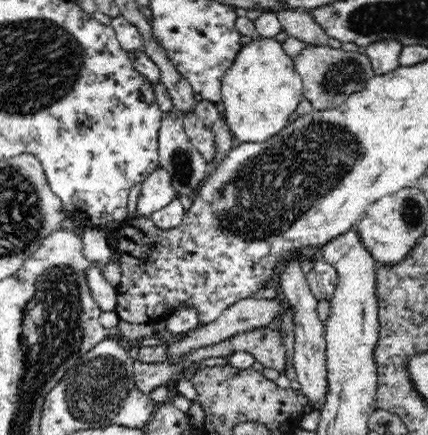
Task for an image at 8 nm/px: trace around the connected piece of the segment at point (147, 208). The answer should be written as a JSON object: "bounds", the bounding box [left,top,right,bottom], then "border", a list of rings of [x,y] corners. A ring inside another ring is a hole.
{"bounds":[138,166,176,218],"border":[[[159,166],[140,183],[138,212],[141,217],[147,218],[155,211],[169,205],[176,197],[171,174]]]}

